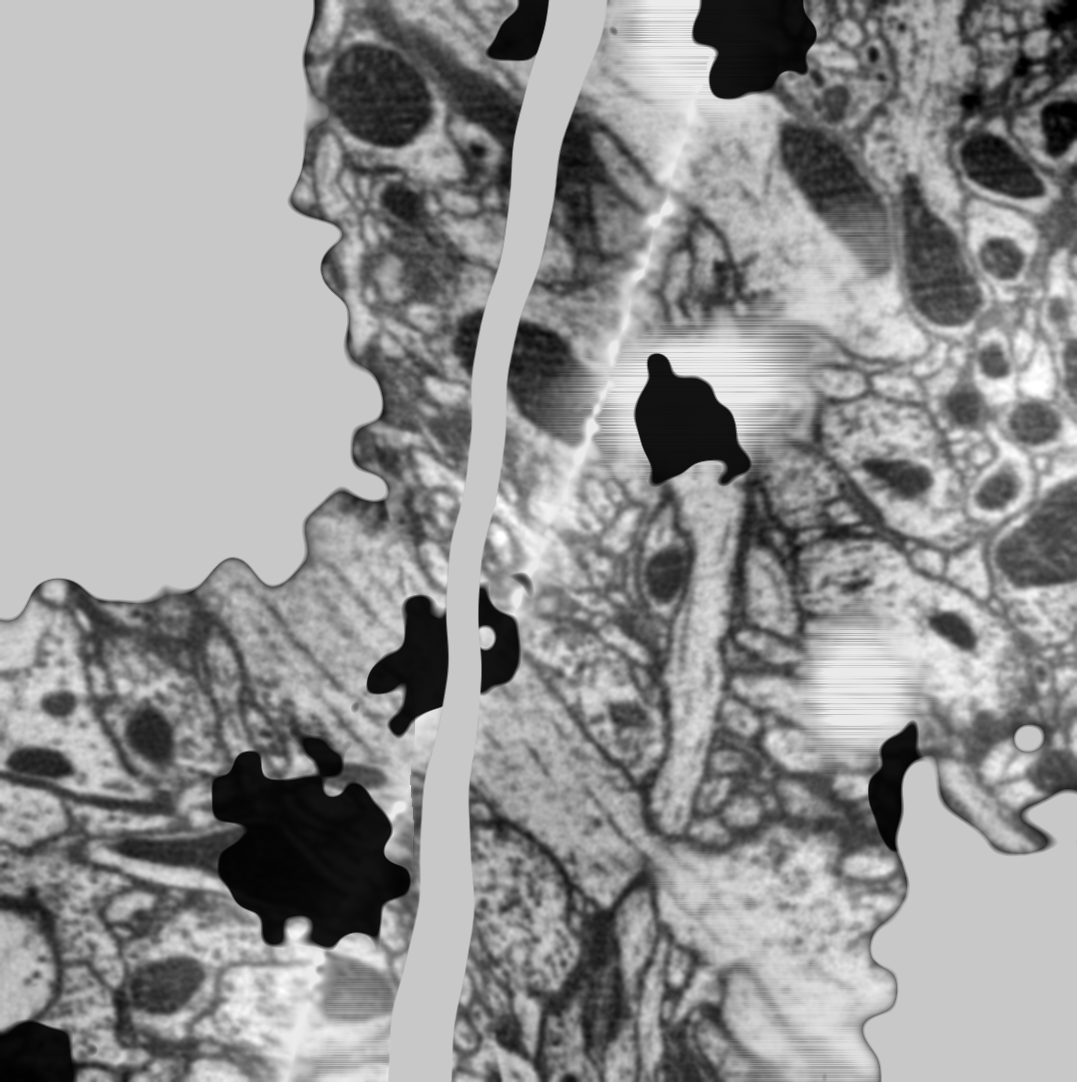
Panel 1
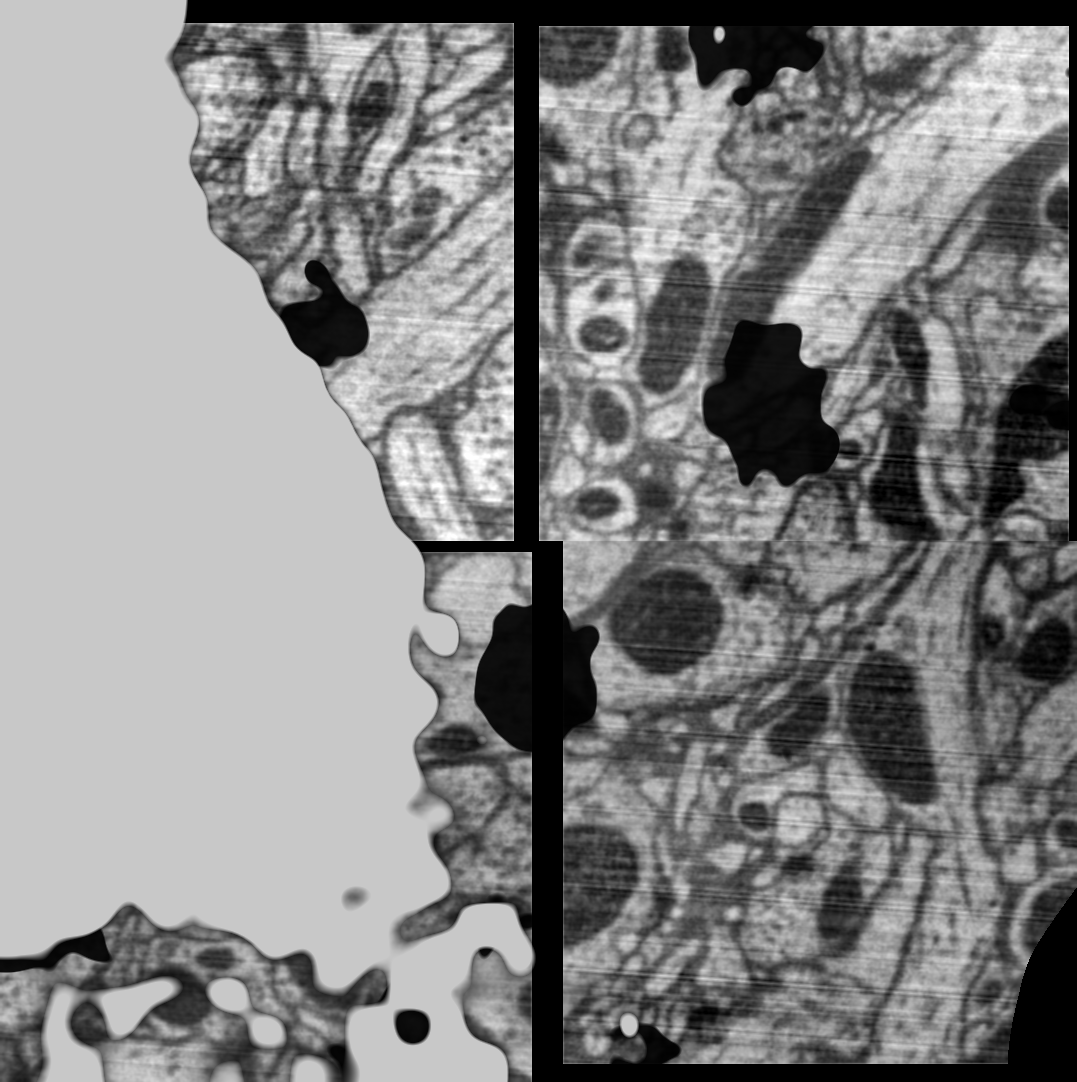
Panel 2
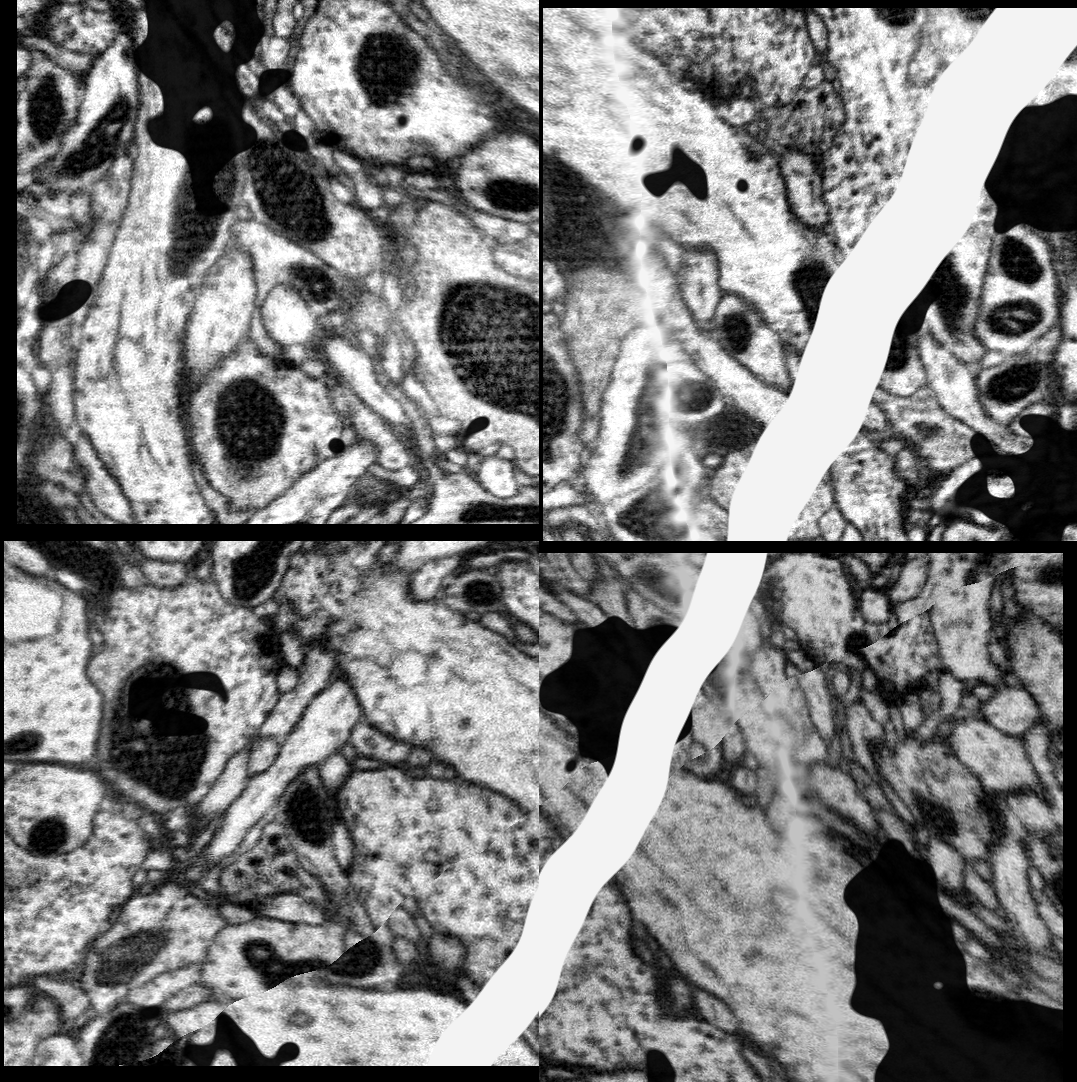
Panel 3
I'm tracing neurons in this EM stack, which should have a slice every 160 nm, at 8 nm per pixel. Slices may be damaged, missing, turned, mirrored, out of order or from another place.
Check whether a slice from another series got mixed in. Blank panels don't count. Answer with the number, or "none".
none

